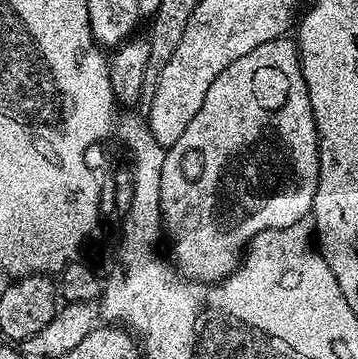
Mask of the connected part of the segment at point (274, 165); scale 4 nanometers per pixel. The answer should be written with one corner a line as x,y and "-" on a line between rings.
288,37
271,39
258,45
258,49
250,49
246,57
238,57
238,61
234,61
226,69
222,69
222,73
218,73
214,85
206,89
206,101
202,101
202,109
198,109
198,113
194,113
194,121
186,125
186,133
182,133
182,137
178,137
178,141
174,141
174,145
164,152
164,163
160,166
160,214
166,239
172,242
171,258
174,260
175,270
181,276
201,283
219,283
225,279
231,271
239,267
240,260
244,258
244,252
248,249
248,243
255,235
266,229
282,229
286,225
294,225
309,218
314,193
318,189
319,172
320,138
316,132
314,113
300,68
297,44

